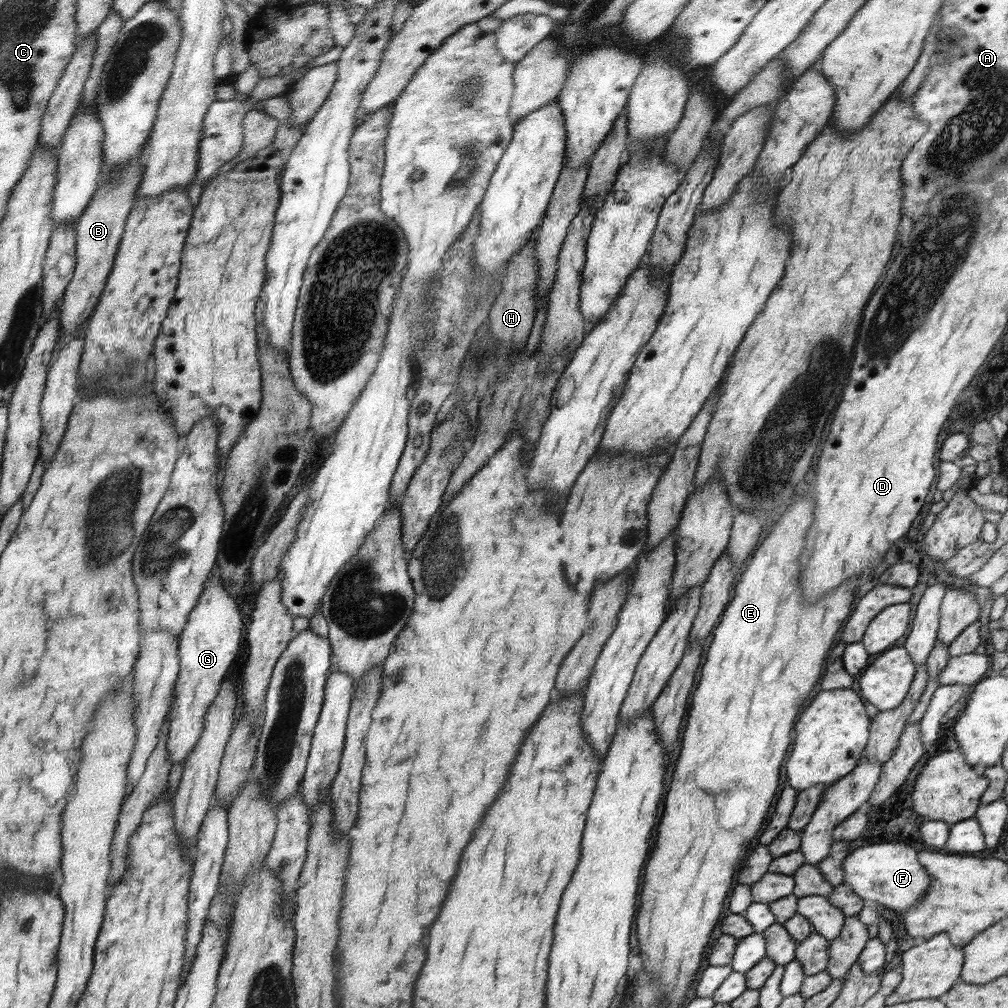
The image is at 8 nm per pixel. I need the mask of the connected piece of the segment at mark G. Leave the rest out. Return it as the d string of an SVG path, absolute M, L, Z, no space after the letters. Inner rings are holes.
M218 563L211 570L199 602L191 610L186 627L179 634L180 670L175 683L170 712L170 728L166 750L173 765L186 762L199 743L204 718L212 706L212 700L219 695L222 680L234 664L242 644L242 616L240 606L232 598L221 579Z

